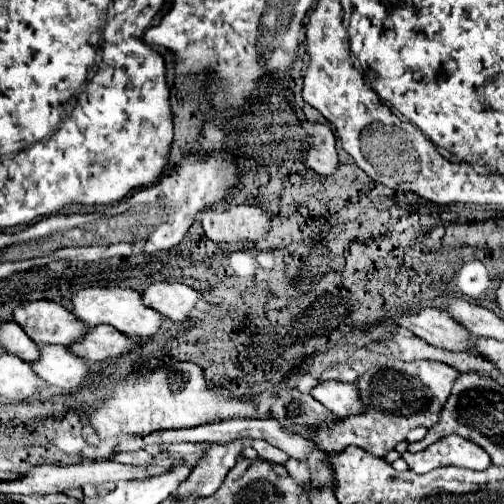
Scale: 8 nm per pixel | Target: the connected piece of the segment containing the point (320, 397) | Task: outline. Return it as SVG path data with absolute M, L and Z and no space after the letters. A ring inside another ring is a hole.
M322 381L310 391L310 395L340 419L346 419L350 415L360 415L364 411L358 387L354 383Z

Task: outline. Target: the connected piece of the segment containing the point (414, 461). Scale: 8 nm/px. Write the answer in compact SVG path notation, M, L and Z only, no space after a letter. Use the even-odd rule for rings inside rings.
M448 435L436 441L434 445L426 447L420 453L402 453L404 461L408 467L422 475L432 469L444 467L444 465L454 465L454 467L466 467L474 471L482 471L490 465L490 457L478 447L476 443L466 441L460 435Z

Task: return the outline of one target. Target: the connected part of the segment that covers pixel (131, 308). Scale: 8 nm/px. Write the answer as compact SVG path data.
M88 287L80 289L72 295L72 313L76 313L86 325L112 325L124 335L136 335L136 337L150 337L162 327L162 315L142 303L142 295L134 289L122 289L122 287Z

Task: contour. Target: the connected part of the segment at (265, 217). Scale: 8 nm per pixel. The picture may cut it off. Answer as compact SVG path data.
M228 205L224 209L208 209L202 213L202 227L204 233L210 241L214 243L236 243L236 241L258 241L260 237L264 237L270 229L270 221L272 215L262 211L260 207L252 207L252 205Z

